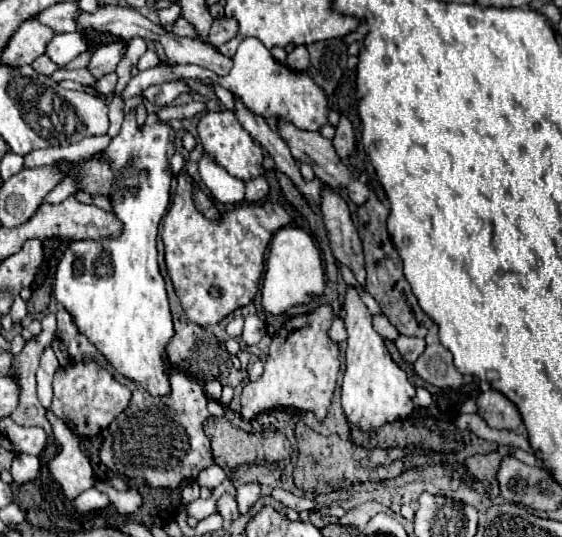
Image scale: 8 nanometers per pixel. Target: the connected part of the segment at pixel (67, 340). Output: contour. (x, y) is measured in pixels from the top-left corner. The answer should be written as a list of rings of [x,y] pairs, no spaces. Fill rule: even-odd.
[[[59,308],[57,312],[57,338],[65,344],[71,360],[97,360],[107,372],[111,372],[117,382],[125,384],[131,390],[129,406],[109,424],[103,436],[103,444],[111,452],[111,456],[99,458],[109,470],[125,478],[145,478],[151,488],[177,488],[183,480],[197,480],[199,472],[213,464],[211,446],[203,432],[203,422],[209,418],[207,396],[195,380],[187,378],[183,372],[173,372],[169,378],[171,394],[163,398],[149,396],[145,390],[139,390],[137,386],[133,386],[132,381],[125,380],[111,368],[106,358],[91,346],[91,342],[87,342],[87,338],[79,334],[71,314],[67,314],[67,310],[63,308]]]

